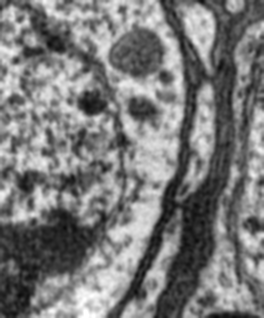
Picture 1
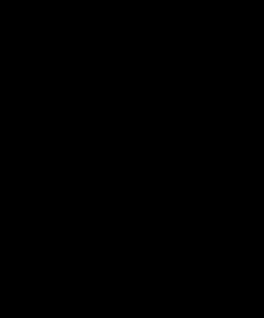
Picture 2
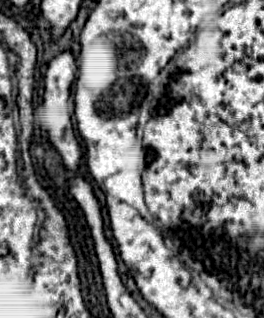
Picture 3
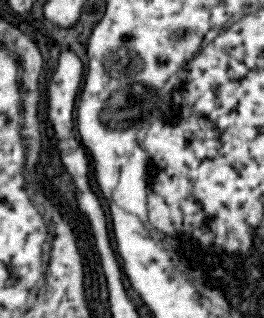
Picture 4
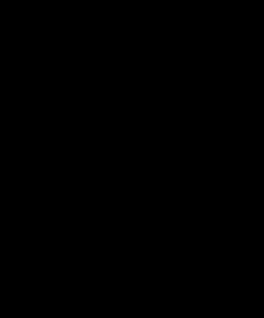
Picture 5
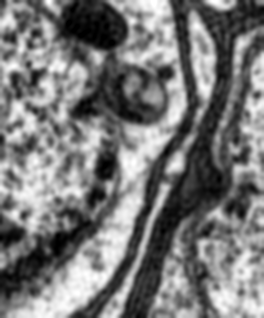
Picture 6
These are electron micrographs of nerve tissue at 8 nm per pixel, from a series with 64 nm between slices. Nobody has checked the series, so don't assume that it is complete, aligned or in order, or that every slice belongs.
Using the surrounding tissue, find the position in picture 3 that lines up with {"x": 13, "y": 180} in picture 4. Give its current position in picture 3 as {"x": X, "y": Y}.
{"x": 12, "y": 167}

